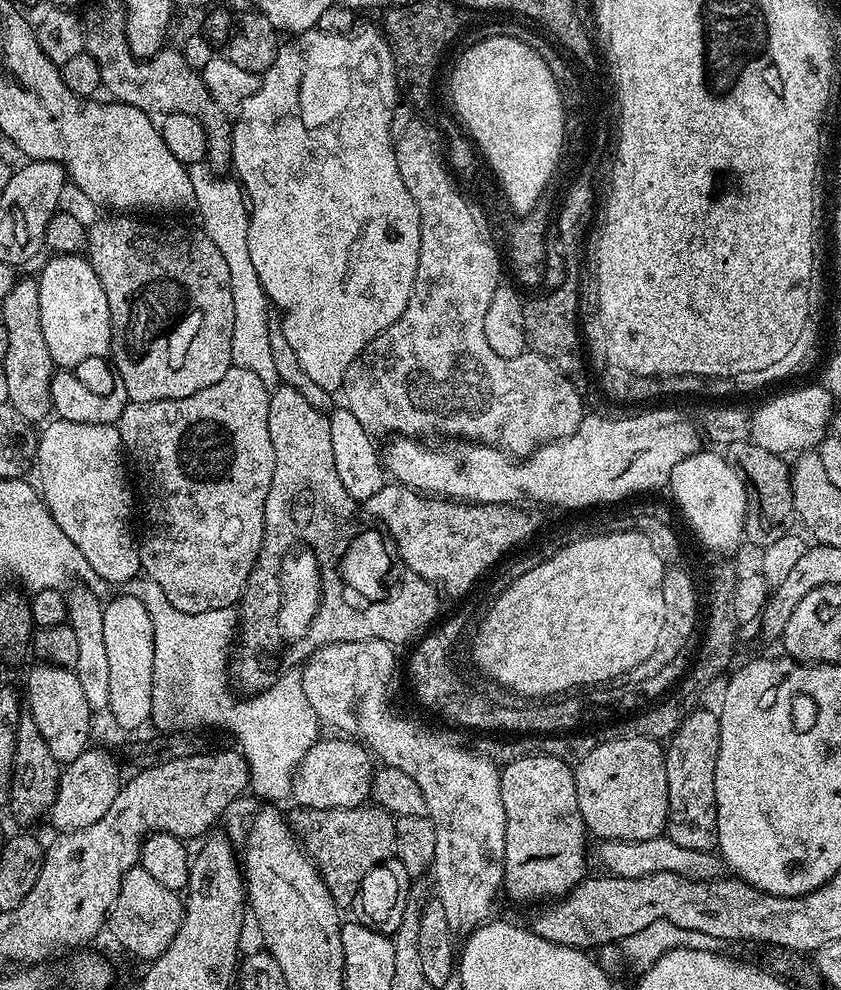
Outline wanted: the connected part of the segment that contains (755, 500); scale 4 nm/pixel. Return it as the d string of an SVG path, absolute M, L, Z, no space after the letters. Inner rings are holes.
M750 438L742 442L730 442L726 446L726 459L744 479L746 490L746 514L744 515L744 539L750 545L757 544L763 550L770 542L789 535L793 531L792 520L797 519L792 497L792 473L785 457L775 456L770 450L758 446Z

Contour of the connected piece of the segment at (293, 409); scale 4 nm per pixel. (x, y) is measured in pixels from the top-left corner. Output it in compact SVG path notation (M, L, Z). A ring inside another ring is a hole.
M280 384L268 397L268 429L270 442L274 446L276 469L273 481L270 482L269 493L266 495L265 518L276 529L284 530L276 536L274 559L279 564L284 564L284 560L288 560L288 568L292 568L292 564L296 564L296 568L304 564L304 571L308 572L308 560L292 560L288 552L296 552L296 548L300 548L300 540L308 540L308 536L328 536L332 528L336 528L336 534L339 534L349 523L357 501L346 493L338 470L335 469L328 416L321 409L310 406L310 402L306 402L306 398L302 398L302 394L298 394L298 390L294 390L288 384Z

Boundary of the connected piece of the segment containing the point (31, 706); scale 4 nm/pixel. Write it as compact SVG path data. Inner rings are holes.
M43 662L33 665L28 672L26 712L34 718L34 723L38 725L38 731L42 733L50 754L54 754L54 758L63 766L78 758L78 754L90 747L91 740L88 739L92 736L94 711L87 704L81 683L78 682L73 669Z

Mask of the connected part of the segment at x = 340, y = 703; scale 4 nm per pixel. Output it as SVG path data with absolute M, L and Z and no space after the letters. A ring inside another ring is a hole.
M363 640L362 642L334 642L333 644L324 644L317 648L302 665L302 671L299 673L300 690L306 694L306 702L314 710L317 720L328 724L332 728L337 728L337 733L343 734L348 738L355 738L359 743L368 749L369 753L381 765L389 768L402 770L402 774L410 774L414 782L418 782L418 787L422 789L422 794L426 794L426 806L430 813L432 825L436 828L436 842L434 844L434 858L432 859L431 875L436 875L436 892L434 888L435 899L446 906L446 922L450 922L453 933L467 934L479 928L493 915L492 903L496 900L496 895L501 895L502 885L504 883L504 855L506 854L506 810L502 806L502 790L500 789L500 768L493 764L485 756L481 756L471 747L463 748L460 744L455 744L452 740L447 740L440 732L435 732L432 728L427 728L424 724L419 724L416 720L411 720L408 716L399 716L392 712L392 679L396 676L396 652L393 645L382 642L381 640Z

